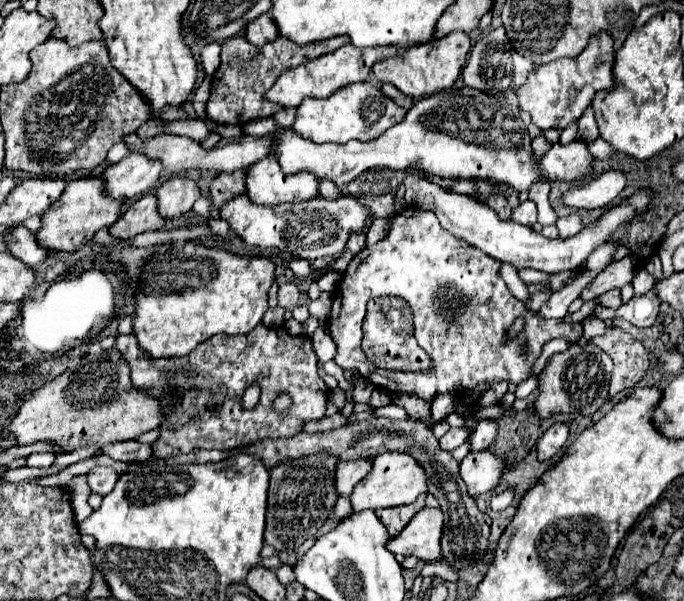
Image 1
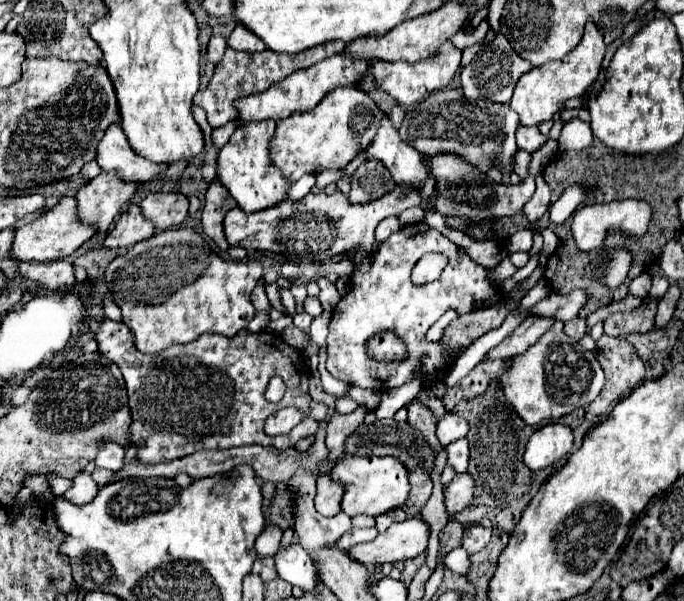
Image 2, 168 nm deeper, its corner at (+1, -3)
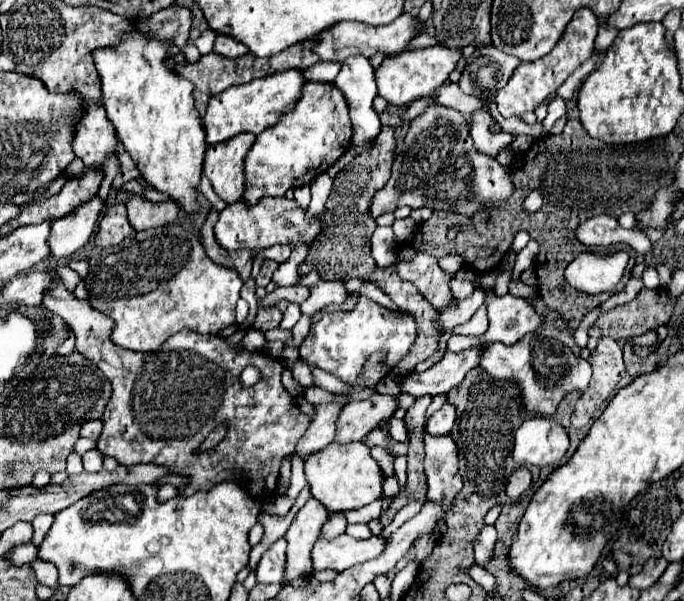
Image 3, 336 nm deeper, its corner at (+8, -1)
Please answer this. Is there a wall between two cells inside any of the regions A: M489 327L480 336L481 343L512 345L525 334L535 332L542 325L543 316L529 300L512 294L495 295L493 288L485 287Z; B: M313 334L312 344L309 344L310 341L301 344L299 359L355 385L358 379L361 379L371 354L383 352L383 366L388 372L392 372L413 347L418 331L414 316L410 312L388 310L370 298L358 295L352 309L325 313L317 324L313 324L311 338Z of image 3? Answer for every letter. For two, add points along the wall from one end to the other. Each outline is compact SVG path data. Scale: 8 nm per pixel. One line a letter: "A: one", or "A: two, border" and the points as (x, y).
A: one
B: one

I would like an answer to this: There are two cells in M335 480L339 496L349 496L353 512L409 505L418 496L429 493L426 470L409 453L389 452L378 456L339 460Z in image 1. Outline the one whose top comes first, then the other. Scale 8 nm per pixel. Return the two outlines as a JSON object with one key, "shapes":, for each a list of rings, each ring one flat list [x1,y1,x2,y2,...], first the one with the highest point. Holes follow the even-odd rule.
{"shapes":[[[389,452,373,458,370,473,354,486,349,497,353,512,362,512,364,509,377,511,377,509,409,505,414,503,418,496,427,493,429,493,428,478,421,463,409,453]],[[362,457,351,460,339,460,335,480,339,496,351,496,354,486,367,477,371,471,373,457]]]}

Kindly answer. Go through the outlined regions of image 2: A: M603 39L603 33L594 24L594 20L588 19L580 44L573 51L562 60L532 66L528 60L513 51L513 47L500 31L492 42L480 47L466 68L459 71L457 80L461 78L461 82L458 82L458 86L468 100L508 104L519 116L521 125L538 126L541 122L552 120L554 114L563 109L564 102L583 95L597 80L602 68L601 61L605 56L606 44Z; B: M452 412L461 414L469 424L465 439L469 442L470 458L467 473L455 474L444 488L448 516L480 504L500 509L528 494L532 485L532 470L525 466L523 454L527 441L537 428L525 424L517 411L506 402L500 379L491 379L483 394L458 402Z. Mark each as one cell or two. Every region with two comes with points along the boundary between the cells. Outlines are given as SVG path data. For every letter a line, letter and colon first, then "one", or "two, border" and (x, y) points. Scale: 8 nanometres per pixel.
A: two, border (534, 66), (516, 82), (508, 103)
B: two, border (467, 472), (473, 481), (473, 492), (472, 498), (468, 503), (469, 505)

